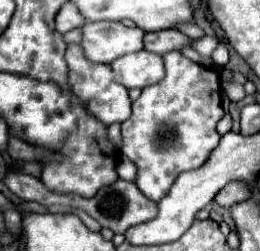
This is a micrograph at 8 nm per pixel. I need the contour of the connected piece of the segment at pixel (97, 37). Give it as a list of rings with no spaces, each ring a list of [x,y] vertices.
[[[87,22],[83,26],[81,46],[89,60],[111,64],[115,58],[121,58],[143,48],[145,32],[137,26],[123,26],[121,22]]]

